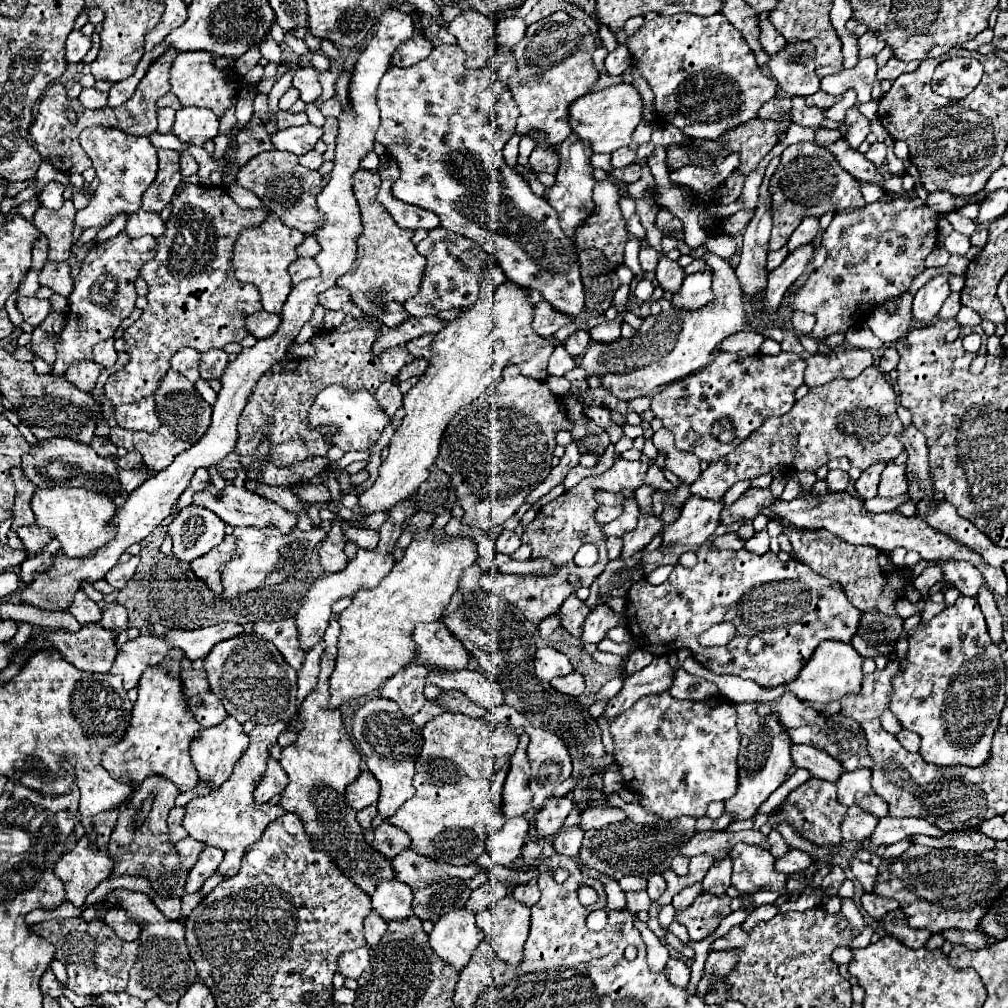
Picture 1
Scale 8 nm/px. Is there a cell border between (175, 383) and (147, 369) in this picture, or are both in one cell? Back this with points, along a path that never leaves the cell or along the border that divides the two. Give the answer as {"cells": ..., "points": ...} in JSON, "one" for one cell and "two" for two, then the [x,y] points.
{"cells":"two","points":[[154,434],[161,427],[156,413],[155,394],[161,385],[162,379],[170,369]]}

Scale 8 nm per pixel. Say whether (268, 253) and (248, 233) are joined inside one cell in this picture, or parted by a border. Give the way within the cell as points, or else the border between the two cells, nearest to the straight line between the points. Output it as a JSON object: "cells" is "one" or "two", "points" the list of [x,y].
{"cells":"one","points":[[258,251]]}

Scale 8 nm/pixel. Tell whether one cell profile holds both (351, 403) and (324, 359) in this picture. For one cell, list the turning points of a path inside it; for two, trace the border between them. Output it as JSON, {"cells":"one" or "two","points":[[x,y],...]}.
{"cells":"two","points":[[309,410],[315,403],[319,392],[327,386],[339,385],[350,393],[366,390],[375,395]]}

